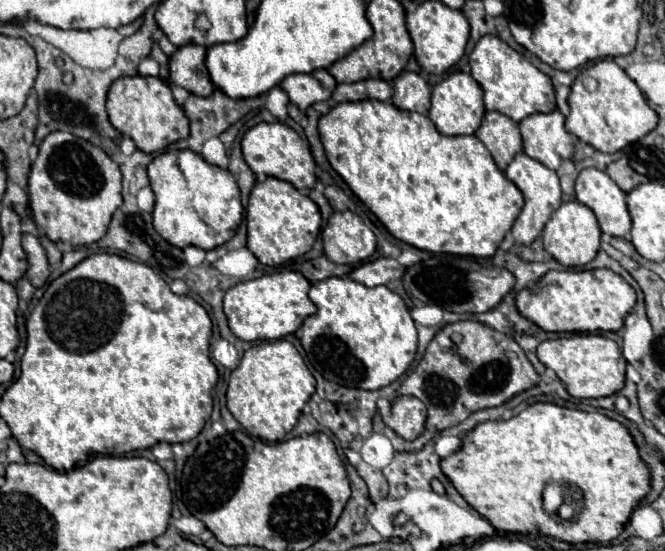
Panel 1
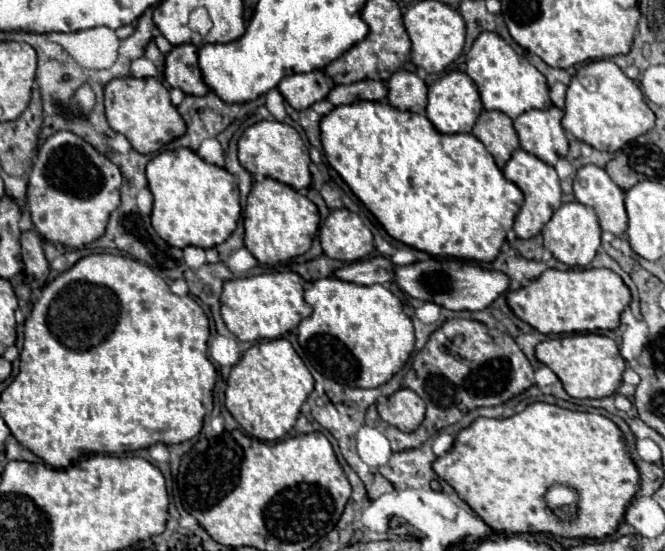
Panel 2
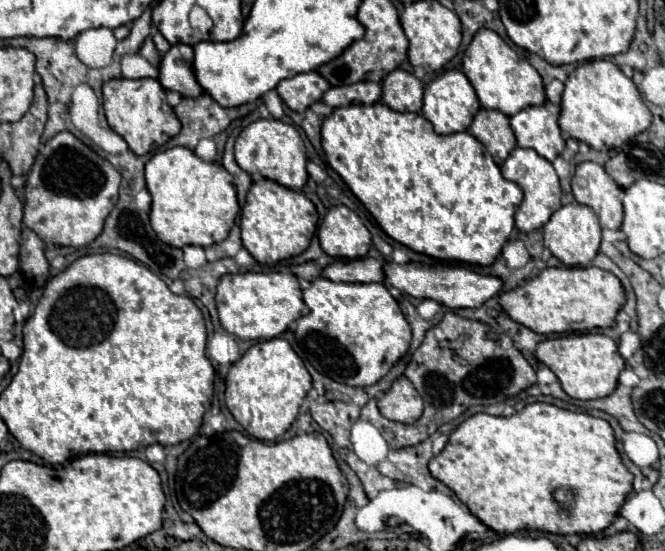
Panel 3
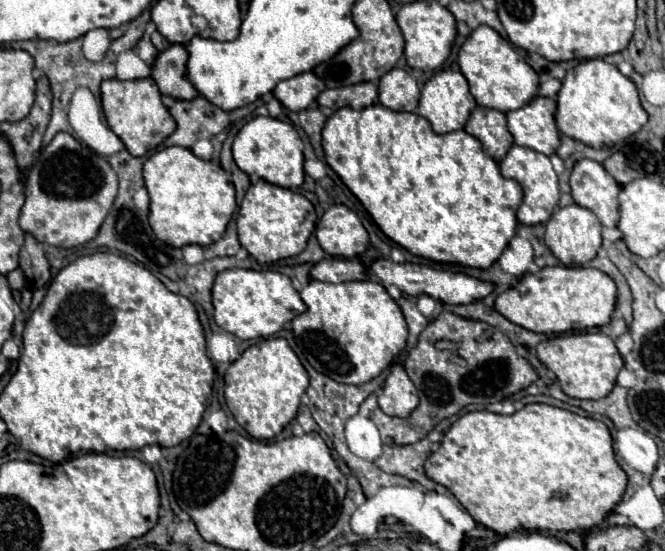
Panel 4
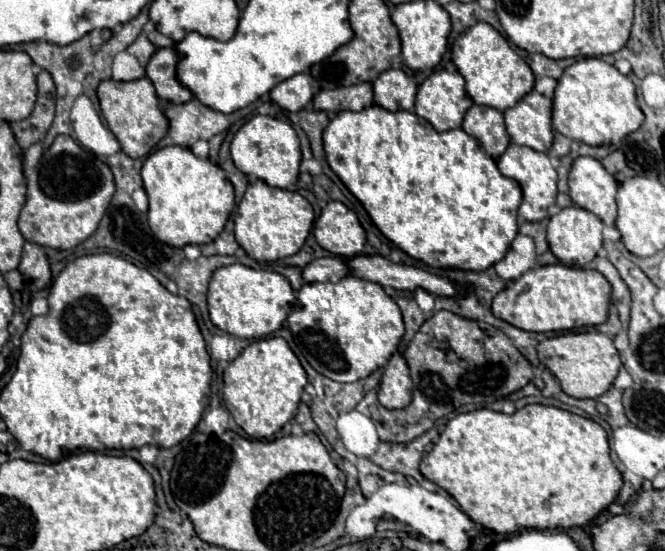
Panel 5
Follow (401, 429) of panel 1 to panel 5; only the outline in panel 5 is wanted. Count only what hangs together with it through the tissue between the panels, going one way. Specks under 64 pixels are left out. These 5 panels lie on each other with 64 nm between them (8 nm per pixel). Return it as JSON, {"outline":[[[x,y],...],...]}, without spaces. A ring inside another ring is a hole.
{"outline":[[[394,352],[384,366],[382,382],[378,386],[378,400],[386,408],[404,408],[412,400],[412,380],[408,364],[400,352]]]}

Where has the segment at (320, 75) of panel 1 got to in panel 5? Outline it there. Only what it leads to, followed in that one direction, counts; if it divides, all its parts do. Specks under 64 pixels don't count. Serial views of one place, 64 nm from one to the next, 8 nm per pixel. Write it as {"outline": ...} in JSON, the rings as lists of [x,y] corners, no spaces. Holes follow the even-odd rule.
{"outline":[[[296,74],[296,76],[276,84],[270,90],[270,98],[280,108],[284,108],[288,112],[298,112],[312,100],[312,96],[318,90],[320,90],[320,84],[316,84],[316,80],[312,80],[310,74]]]}

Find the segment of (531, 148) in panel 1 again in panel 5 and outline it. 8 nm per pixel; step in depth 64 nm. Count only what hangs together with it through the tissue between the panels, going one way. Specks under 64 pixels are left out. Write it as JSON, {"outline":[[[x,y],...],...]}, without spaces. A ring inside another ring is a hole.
{"outline":[[[530,90],[524,94],[516,106],[504,112],[506,130],[514,144],[528,146],[532,150],[546,152],[552,146],[552,100]]]}

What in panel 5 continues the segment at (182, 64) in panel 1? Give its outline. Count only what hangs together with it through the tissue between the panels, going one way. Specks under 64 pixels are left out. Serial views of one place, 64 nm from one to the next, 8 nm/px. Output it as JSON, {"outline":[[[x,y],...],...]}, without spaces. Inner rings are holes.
{"outline":[[[158,48],[150,62],[146,64],[146,78],[152,80],[158,98],[182,104],[192,98],[192,92],[186,90],[178,80],[176,80],[176,62],[178,56],[174,48]]]}

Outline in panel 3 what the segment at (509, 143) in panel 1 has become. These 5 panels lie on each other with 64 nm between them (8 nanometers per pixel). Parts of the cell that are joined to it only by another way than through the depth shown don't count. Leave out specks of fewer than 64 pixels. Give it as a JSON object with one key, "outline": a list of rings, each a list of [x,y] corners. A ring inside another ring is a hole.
{"outline":[[[480,108],[474,116],[468,132],[486,146],[486,150],[492,154],[492,158],[498,166],[506,160],[510,150],[516,146],[516,138],[510,130],[508,116],[498,110]]]}

